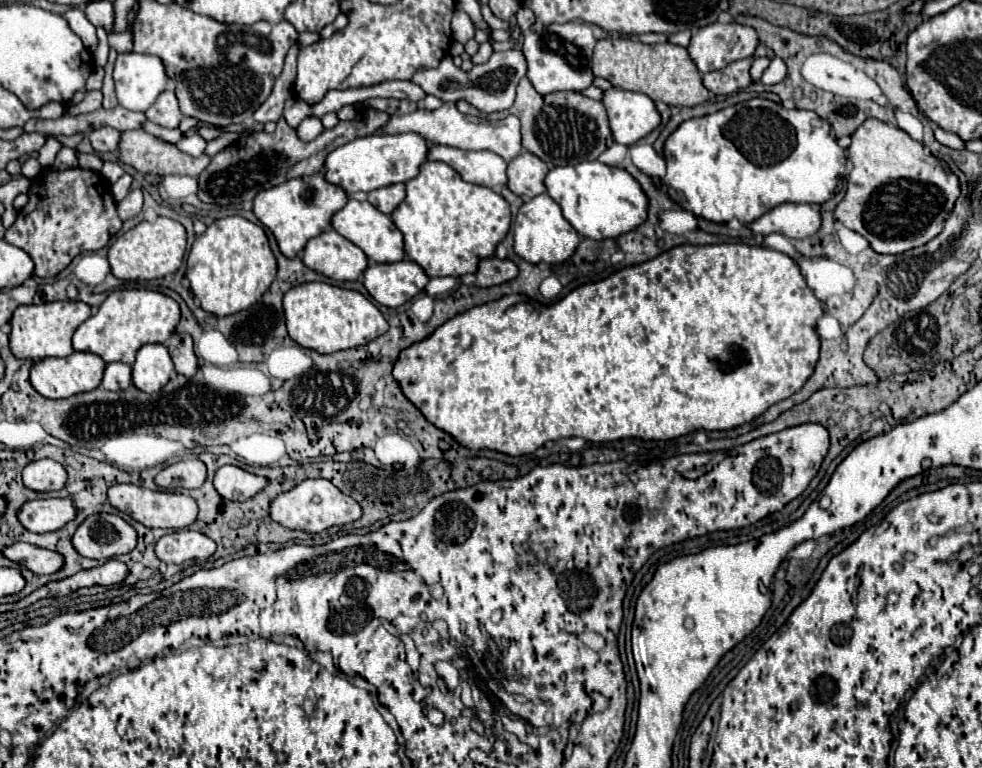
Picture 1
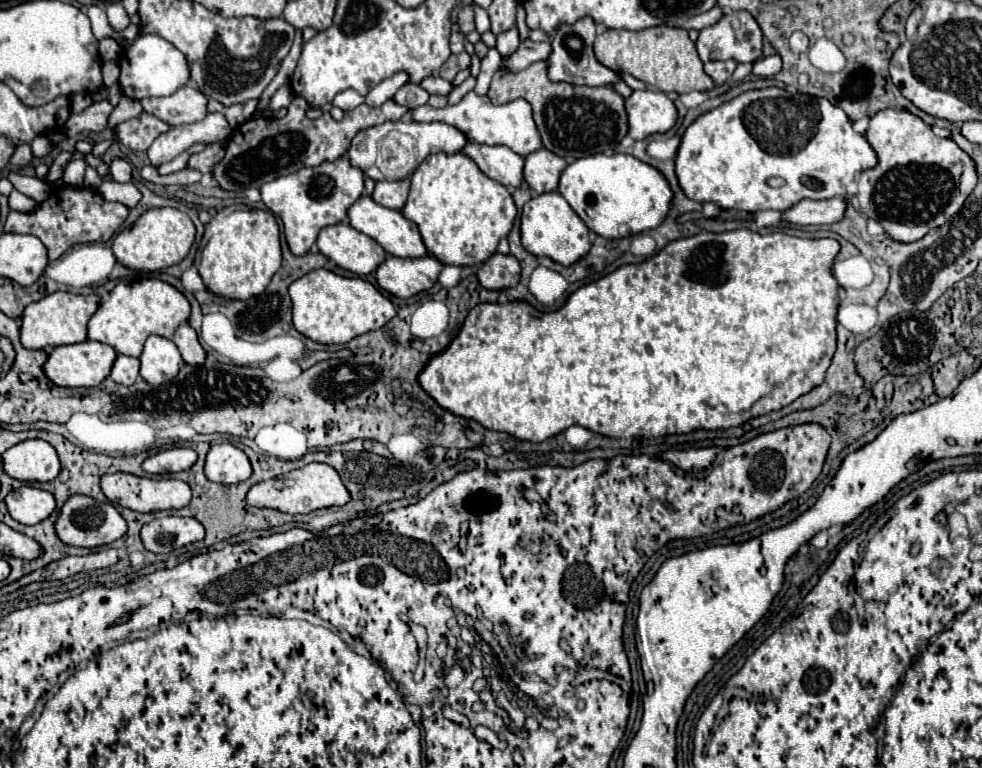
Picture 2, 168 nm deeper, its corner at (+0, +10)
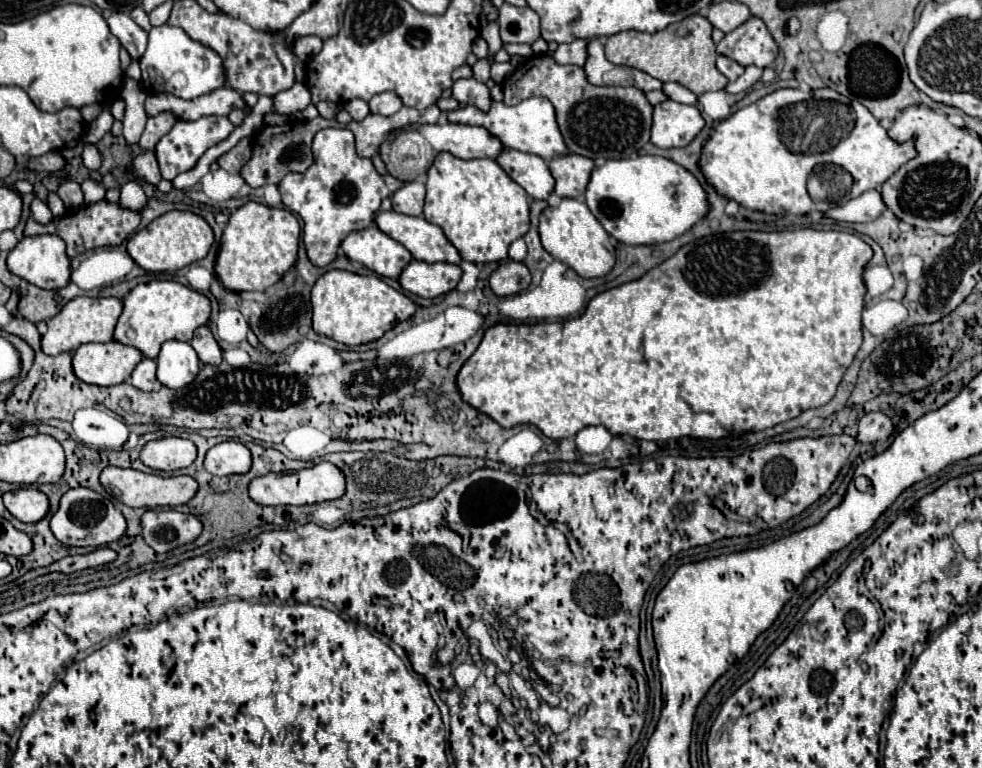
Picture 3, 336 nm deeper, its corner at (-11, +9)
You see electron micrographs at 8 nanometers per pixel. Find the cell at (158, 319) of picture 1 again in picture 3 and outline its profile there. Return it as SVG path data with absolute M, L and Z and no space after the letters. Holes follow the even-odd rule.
M151 280L137 284L123 300L123 314L115 326L115 340L135 346L147 358L157 358L165 340L189 342L193 338L193 332L209 322L209 314L211 302L201 292L195 292L175 280ZM131 328L133 336L129 336Z

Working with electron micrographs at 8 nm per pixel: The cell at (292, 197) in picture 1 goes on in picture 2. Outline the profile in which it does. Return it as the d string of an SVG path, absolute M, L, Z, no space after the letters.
M338 157L336 161L324 161L318 167L304 167L276 181L264 183L260 187L264 205L282 219L284 237L294 255L308 253L316 241L322 227L336 225L346 219L346 209L362 195L364 175L360 169L348 165L348 157Z

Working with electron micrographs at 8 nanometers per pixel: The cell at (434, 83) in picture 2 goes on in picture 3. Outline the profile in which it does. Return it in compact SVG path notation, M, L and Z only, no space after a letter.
M465 78L465 80L457 80L453 84L453 98L461 104L471 104L477 106L479 110L489 110L491 106L491 96L489 96L489 88L481 82L477 82L475 78Z

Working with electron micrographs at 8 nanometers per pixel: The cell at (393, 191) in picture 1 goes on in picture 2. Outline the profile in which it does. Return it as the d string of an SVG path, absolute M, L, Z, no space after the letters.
M400 179L400 181L378 181L372 193L372 199L388 209L402 209L408 197L410 189L410 179Z

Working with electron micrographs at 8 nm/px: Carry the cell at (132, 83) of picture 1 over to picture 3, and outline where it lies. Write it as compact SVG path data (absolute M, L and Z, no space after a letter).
M171 24L149 30L149 44L139 62L143 72L141 84L147 92L171 92L179 98L193 100L225 84L225 66L221 56L201 42L191 40L181 28Z

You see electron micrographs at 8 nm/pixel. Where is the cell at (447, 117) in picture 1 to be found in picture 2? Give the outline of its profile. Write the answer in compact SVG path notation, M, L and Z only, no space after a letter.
M470 91L456 105L446 105L442 109L422 105L422 107L412 109L410 117L414 121L442 121L442 123L448 123L448 125L456 127L458 131L462 131L468 137L468 141L486 143L486 145L506 145L522 157L542 147L540 145L540 133L538 133L538 129L534 125L534 119L532 119L532 109L524 99L516 99L516 101L510 101L506 105L492 105L486 95L478 97L474 91Z

